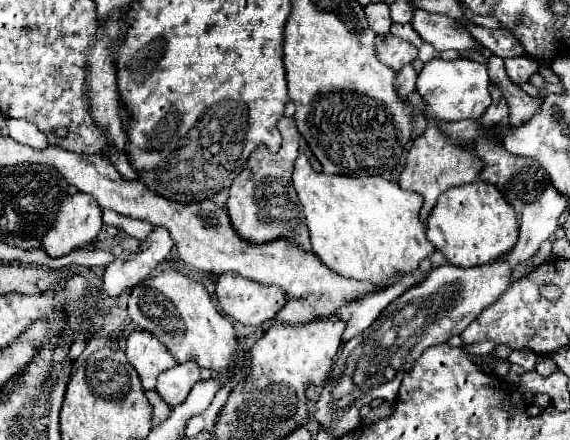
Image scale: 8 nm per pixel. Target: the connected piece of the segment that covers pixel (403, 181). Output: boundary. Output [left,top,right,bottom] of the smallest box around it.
[399,124,479,222]

